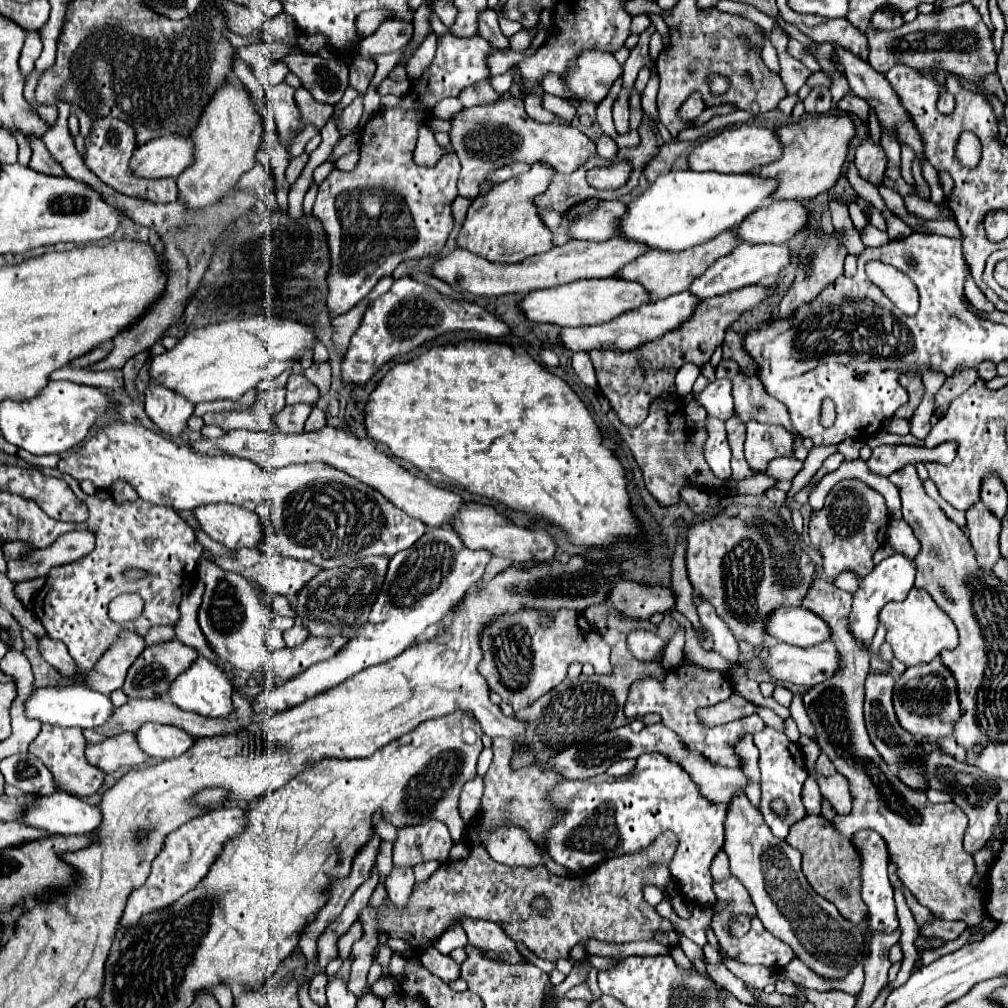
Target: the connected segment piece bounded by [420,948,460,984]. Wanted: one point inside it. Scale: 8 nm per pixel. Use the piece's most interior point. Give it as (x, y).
(440, 965)

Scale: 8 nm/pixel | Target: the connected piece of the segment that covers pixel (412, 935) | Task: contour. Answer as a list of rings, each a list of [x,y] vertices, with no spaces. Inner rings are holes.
[[[474,828],[468,830],[466,838],[470,856],[466,860],[446,862],[426,882],[414,884],[404,914],[386,896],[384,884],[380,882],[376,886],[368,906],[358,916],[364,934],[351,950],[354,959],[347,986],[358,999],[367,994],[367,975],[380,932],[388,938],[402,938],[414,952],[420,952],[432,946],[442,932],[462,918],[478,918],[502,926],[508,938],[522,942],[538,958],[560,960],[568,958],[570,948],[582,940],[596,938],[620,944],[652,940],[656,930],[672,930],[672,924],[658,916],[656,908],[642,898],[642,884],[666,884],[670,880],[668,862],[678,846],[678,838],[672,832],[660,834],[648,848],[642,848],[642,852],[608,858],[590,874],[565,878],[550,874],[546,868],[506,868],[504,864],[490,860],[484,848],[470,844],[470,836],[474,836]],[[540,894],[546,896],[544,912],[532,908],[532,900]]]

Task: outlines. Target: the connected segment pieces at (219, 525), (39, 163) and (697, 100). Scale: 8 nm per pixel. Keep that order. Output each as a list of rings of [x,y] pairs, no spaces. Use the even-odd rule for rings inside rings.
[[[204,504],[192,510],[200,530],[226,548],[254,548],[262,540],[262,522],[234,504]]]
[[[40,138],[32,140],[30,168],[36,170],[36,172],[40,172],[40,174],[48,174],[48,176],[66,176],[64,168],[50,156],[50,152],[46,152],[46,146],[42,144]]]
[[[698,94],[690,96],[690,100],[686,100],[686,104],[682,104],[680,108],[680,116],[684,120],[694,120],[700,116],[700,112],[704,110],[704,104],[702,104],[702,98]]]

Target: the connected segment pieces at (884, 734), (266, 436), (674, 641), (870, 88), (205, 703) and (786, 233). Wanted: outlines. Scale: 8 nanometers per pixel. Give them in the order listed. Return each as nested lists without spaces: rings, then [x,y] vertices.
[[[870,672],[866,678],[866,702],[864,702],[864,718],[866,718],[866,728],[872,738],[872,744],[884,758],[884,762],[890,766],[892,772],[898,772],[898,762],[910,756],[910,752],[922,752],[916,744],[912,734],[908,734],[896,720],[894,708],[892,708],[892,686],[894,678],[886,672]]]
[[[324,426],[316,432],[300,432],[300,434],[284,434],[284,432],[250,432],[250,430],[228,430],[220,438],[198,438],[196,442],[190,444],[190,448],[198,454],[208,454],[208,456],[238,456],[246,458],[254,464],[258,464],[262,470],[272,470],[272,468],[284,468],[290,464],[298,462],[324,462],[330,464],[356,480],[372,486],[378,490],[382,496],[386,496],[396,508],[402,508],[408,516],[424,522],[426,526],[438,528],[446,526],[450,522],[450,516],[458,512],[458,508],[464,504],[462,498],[446,488],[438,488],[430,484],[424,478],[418,478],[398,466],[390,456],[380,452],[374,444],[368,440],[356,438],[348,430],[338,430],[332,426]]]
[[[680,627],[665,647],[663,668],[673,670],[679,667],[683,659],[683,644],[685,643],[685,630]]]
[[[836,48],[836,52],[838,52],[838,56],[840,56],[840,64],[846,68],[846,80],[848,80],[848,84],[850,84],[850,88],[854,90],[854,94],[860,96],[860,98],[864,98],[870,106],[874,106],[874,108],[876,108],[876,114],[878,114],[878,118],[880,118],[880,124],[882,124],[884,128],[892,128],[892,126],[894,126],[894,128],[896,128],[896,134],[898,134],[898,140],[904,142],[904,144],[908,144],[908,146],[912,146],[914,152],[916,152],[916,158],[922,160],[922,158],[924,158],[922,136],[918,136],[918,130],[914,128],[914,124],[910,124],[910,118],[906,116],[906,112],[902,112],[902,104],[900,104],[898,96],[894,96],[894,92],[892,92],[888,80],[884,78],[884,74],[874,72],[872,68],[868,68],[866,62],[858,60],[856,56],[850,56],[850,52],[842,52],[840,48]]]
[[[198,656],[192,666],[188,670],[184,670],[168,688],[168,698],[182,710],[190,710],[202,716],[210,716],[210,718],[224,718],[228,712],[232,712],[232,690],[234,686],[230,684],[230,678],[226,676],[226,672],[206,660],[204,656]]]
[[[774,200],[754,210],[732,232],[746,244],[784,244],[810,220],[806,202]]]

